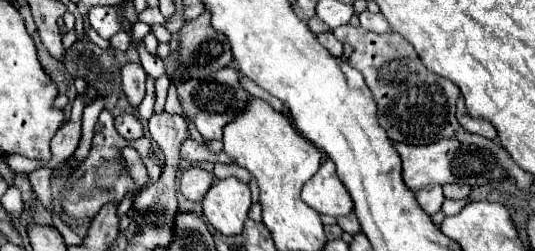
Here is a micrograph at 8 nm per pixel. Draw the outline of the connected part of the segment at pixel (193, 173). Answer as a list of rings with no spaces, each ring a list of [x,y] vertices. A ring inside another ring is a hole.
[[[190,167],[188,171],[182,173],[180,177],[180,191],[184,193],[186,199],[200,203],[204,199],[204,195],[208,193],[208,189],[214,183],[214,175],[200,169],[200,167]]]

